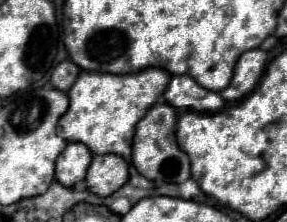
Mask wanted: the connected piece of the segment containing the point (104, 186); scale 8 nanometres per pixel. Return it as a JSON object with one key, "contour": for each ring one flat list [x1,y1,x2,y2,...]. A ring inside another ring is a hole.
{"contour":[[94,155,86,173,88,191,108,197,128,181,128,163,120,155]]}

